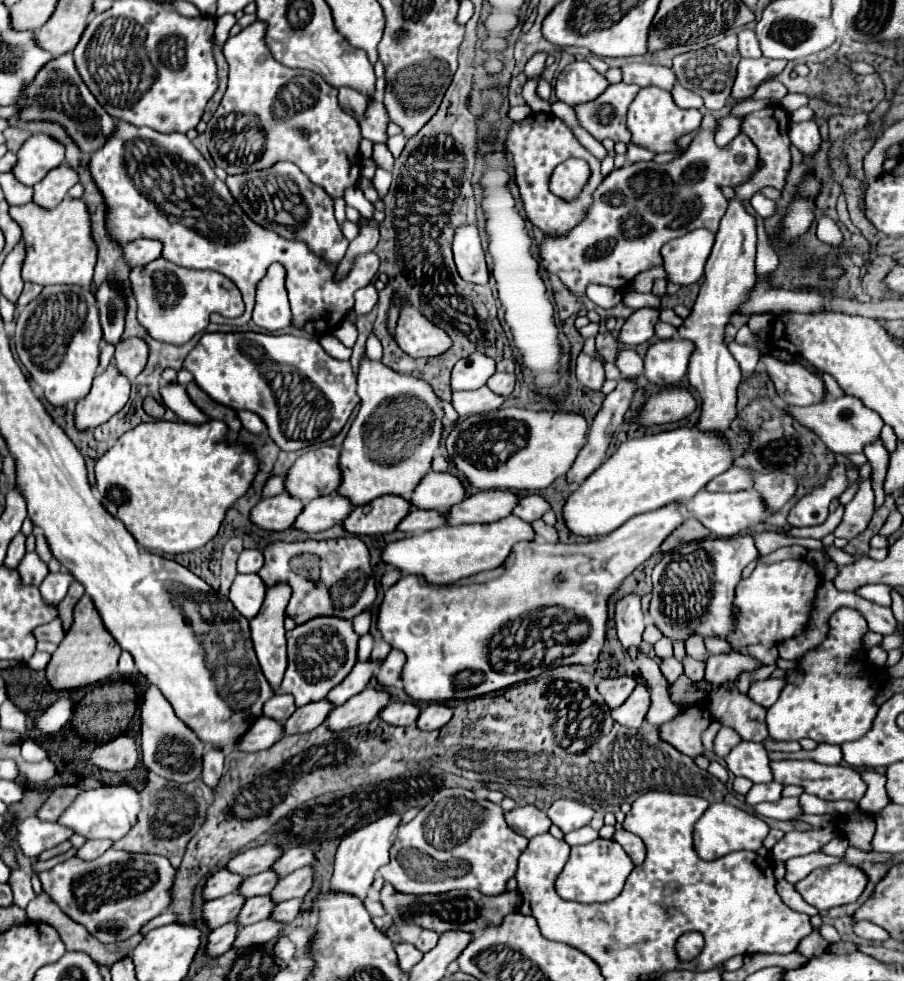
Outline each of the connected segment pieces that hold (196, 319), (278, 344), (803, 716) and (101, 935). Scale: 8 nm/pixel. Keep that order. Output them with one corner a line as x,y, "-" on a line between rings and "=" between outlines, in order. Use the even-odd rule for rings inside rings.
162,257
150,265
136,267
130,273
130,287
138,305
140,325
148,335
152,335
152,339
170,345
184,345
196,333
206,331
212,311
227,318
236,318
244,313
242,295
228,277
216,271
184,269
=
204,333
184,359
182,367
194,375
196,385
214,401
236,411
246,409
260,415
272,441
282,451
298,451
332,439
346,425
360,401
356,395
356,375
350,367
350,361
330,357
318,341
308,337
268,333
=
836,611
830,617
826,641
800,659
802,673
788,673
786,687
778,701
768,709
766,723
772,739
798,741
802,737
810,737
816,743
842,745
862,737
870,729
872,719
878,713
872,699
880,689
880,679
876,679
876,671
874,677
866,677
862,663
854,659
862,649
860,639
866,631
866,619
858,611
=
108,849
94,861
68,859
50,871
38,873
44,893
76,923
84,925
102,943
122,941
140,931
144,923
170,905
174,867
166,857
-
82,875
82,887
80,887

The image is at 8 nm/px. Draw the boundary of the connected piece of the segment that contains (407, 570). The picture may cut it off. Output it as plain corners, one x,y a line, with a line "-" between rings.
508,515
500,521
486,525
458,525
458,527
438,527
434,531
424,531
400,541
388,543
380,557
386,565
400,569
402,575
418,575
428,579
432,585
452,585
464,577
476,575
480,571
490,571
500,567
510,549
518,541
530,541
534,531
530,523

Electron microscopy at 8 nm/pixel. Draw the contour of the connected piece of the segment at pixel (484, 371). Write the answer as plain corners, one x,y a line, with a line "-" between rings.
472,353
454,365
452,377
450,377
450,387
452,387
452,391
478,389
478,387
486,385
488,377
494,373
494,369
496,369
494,359
480,355
480,353

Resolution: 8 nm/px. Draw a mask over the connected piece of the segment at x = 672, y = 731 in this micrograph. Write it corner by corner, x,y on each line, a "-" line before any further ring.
676,703
678,713
672,721
660,725
660,737
670,745
676,745
680,753
696,759
704,755
702,733
712,723
712,713
704,703

